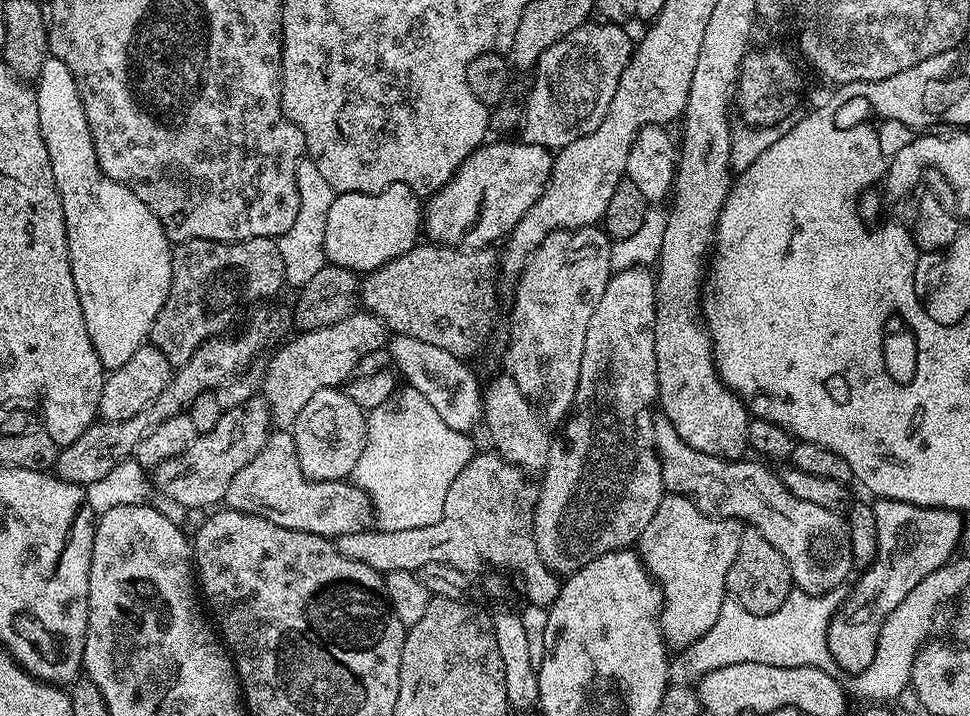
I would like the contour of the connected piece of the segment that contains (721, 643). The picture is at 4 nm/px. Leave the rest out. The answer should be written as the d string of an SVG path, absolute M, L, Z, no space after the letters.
M794 590L770 614L750 614L750 610L731 598L725 599L714 626L690 646L679 649L668 665L668 683L695 685L701 676L734 662L766 662L770 666L814 666L831 669L834 661L828 653L829 597Z

